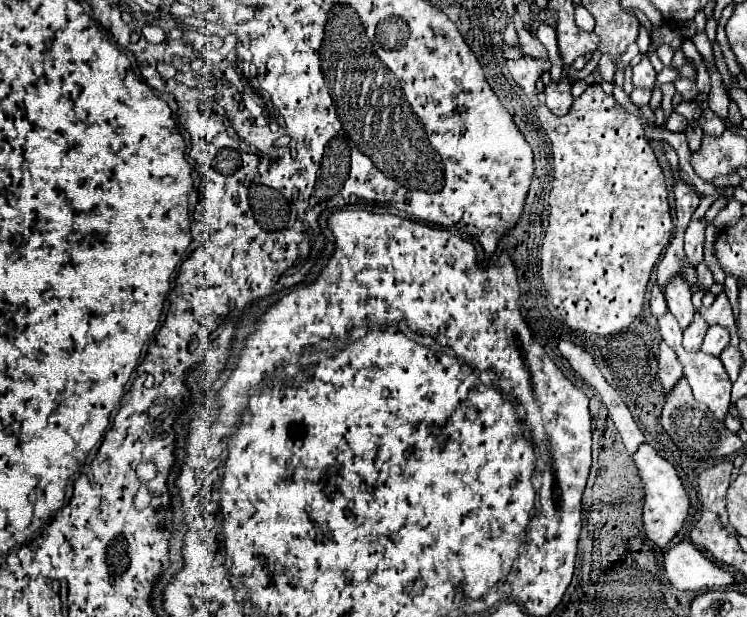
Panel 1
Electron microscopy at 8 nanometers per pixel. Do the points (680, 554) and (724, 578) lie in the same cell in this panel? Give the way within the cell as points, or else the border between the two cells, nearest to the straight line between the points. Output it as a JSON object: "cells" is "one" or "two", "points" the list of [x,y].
{"cells":"one","points":[[698,570]]}

